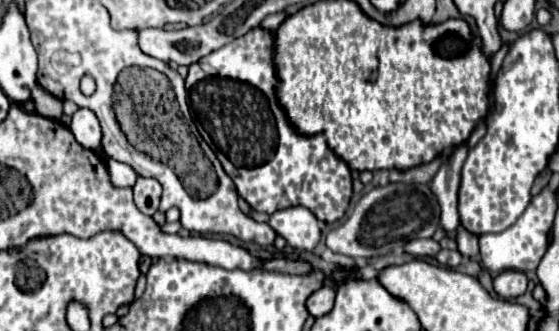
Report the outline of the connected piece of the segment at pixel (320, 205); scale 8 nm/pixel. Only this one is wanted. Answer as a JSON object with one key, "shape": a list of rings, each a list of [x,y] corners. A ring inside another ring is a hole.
{"shape":[[[257,27],[245,37],[223,45],[221,49],[201,57],[201,61],[189,65],[189,75],[185,79],[187,97],[193,121],[221,161],[227,175],[233,179],[239,195],[257,211],[275,213],[279,209],[303,205],[317,219],[325,223],[339,221],[351,199],[351,171],[349,167],[329,149],[325,135],[299,135],[289,123],[285,111],[275,97],[275,67],[273,67],[273,33]]]}

